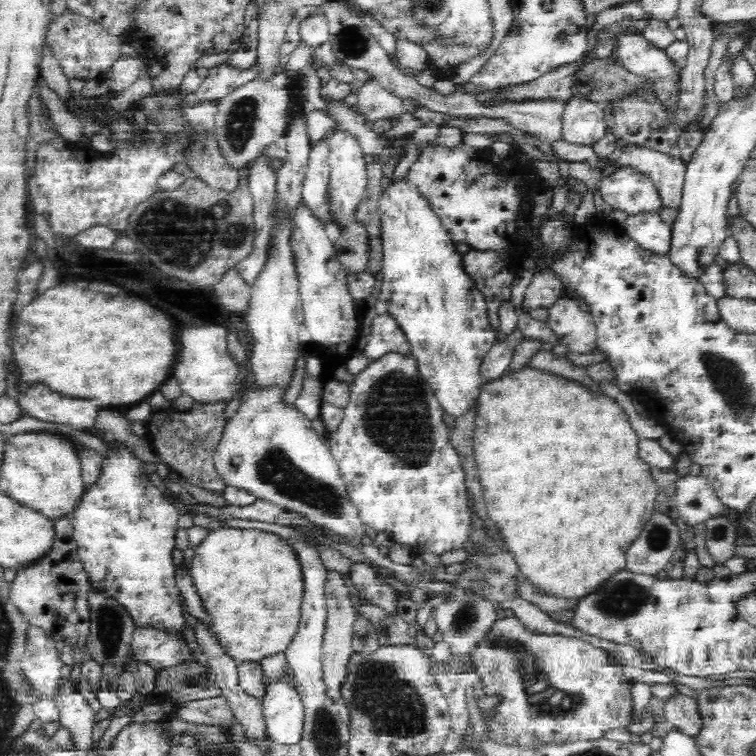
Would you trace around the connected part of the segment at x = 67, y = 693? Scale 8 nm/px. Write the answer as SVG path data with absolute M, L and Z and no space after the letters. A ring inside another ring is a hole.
M67 678L59 681L58 695L55 697L59 710L60 726L68 730L71 736L72 749L87 754L96 746L93 741L93 730L97 723L94 711L80 692L72 689Z

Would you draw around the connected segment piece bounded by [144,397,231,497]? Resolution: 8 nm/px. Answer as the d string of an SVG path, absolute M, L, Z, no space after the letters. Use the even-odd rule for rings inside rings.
M222 397L212 402L198 402L198 406L190 407L187 411L177 411L172 406L165 410L153 410L144 422L147 428L147 440L164 459L165 464L180 474L186 484L210 490L214 496L224 497L226 492L226 486L218 476L212 456L228 420L226 410L230 401Z

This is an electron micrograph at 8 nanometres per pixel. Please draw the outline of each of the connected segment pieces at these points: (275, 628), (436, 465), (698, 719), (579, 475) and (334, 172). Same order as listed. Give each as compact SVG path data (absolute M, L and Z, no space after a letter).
M222 526L211 530L194 550L189 578L207 623L236 664L284 652L297 633L303 590L295 556L274 533Z
M397 354L382 356L380 360L370 361L370 365L363 372L355 376L354 382L349 387L350 396L348 404L343 408L341 423L334 432L328 435L331 438L328 448L331 451L332 457L335 458L336 464L339 466L345 494L347 494L349 503L355 508L361 524L371 526L376 531L388 532L396 544L410 547L414 555L430 552L430 554L440 556L446 551L467 547L470 543L469 534L472 525L470 525L470 511L468 511L467 506L467 487L464 482L463 470L461 469L458 455L448 445L448 426L442 421L443 408L435 397L434 391L420 377L418 369L416 369L416 361L412 356L406 358L406 360L400 358Z
M678 694L674 700L665 703L665 716L670 724L693 739L698 738L704 730L704 719L697 700L686 695Z
M526 368L518 373L506 372L502 379L483 385L476 403L478 410L475 418L476 429L473 433L473 451L479 470L479 483L487 517L495 526L497 535L503 539L508 550L514 555L519 572L522 572L527 581L532 583L532 586L538 590L538 594L579 601L598 592L598 589L611 580L614 574L627 570L626 552L654 512L653 504L657 495L657 486L650 476L649 464L640 458L636 450L639 438L620 405L614 399L606 395L594 394L576 382L544 374L532 368Z
M346 129L336 130L332 137L326 140L327 147L329 148L329 167L330 170L330 197L332 197L332 204L334 205L334 213L336 213L336 221L338 221L339 226L344 226L340 224L342 221L342 216L348 216L350 219L353 213L353 208L355 204L360 200L362 193L367 185L367 163L366 158L364 158L364 151L360 147L360 141L354 133L346 131Z

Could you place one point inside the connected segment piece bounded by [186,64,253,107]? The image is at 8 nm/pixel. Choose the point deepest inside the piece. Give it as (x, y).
(221, 81)

